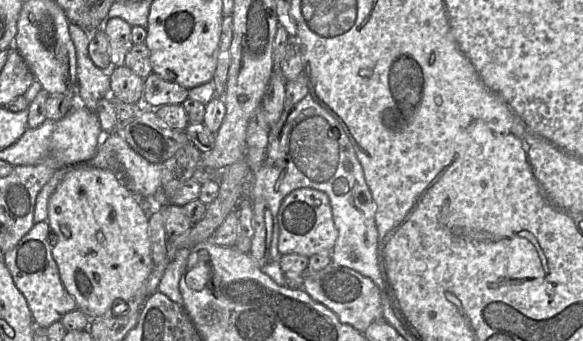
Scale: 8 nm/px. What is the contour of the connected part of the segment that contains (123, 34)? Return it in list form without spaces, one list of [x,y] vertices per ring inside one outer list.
[[[112,17],[104,22],[103,31],[109,40],[111,63],[125,66],[125,56],[134,45],[131,40],[132,26],[119,17]]]

